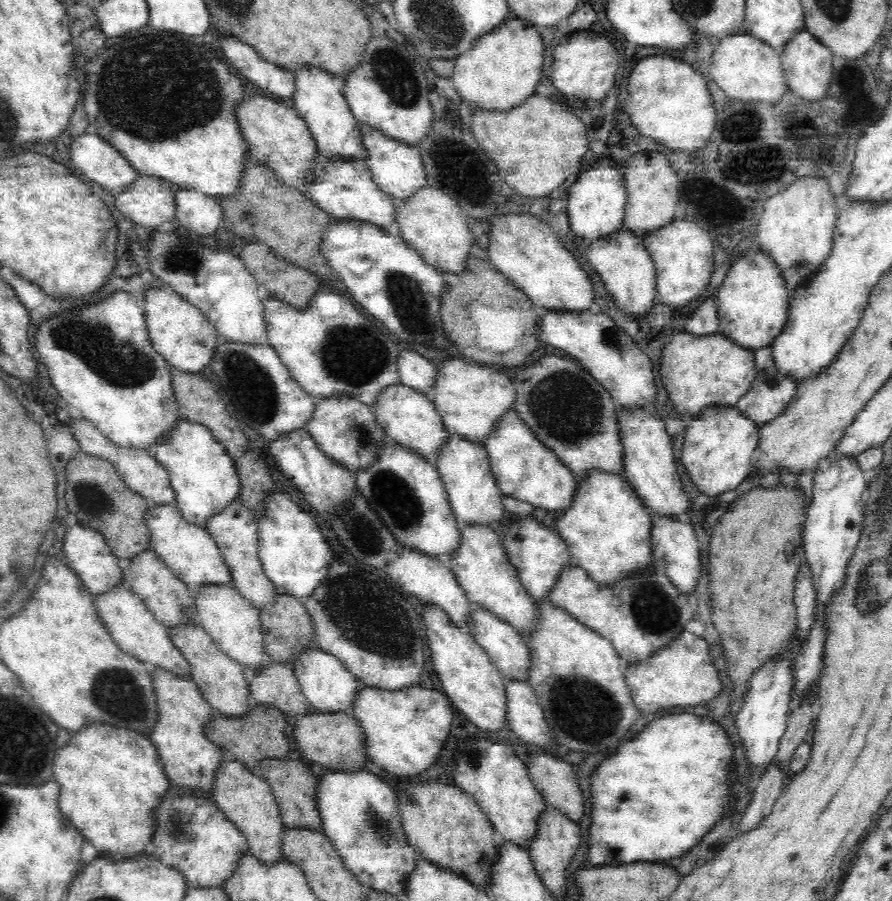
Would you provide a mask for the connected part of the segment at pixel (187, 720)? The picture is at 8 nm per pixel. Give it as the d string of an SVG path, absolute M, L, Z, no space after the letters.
M154 666L149 667L149 673L157 714L146 736L155 746L159 764L168 780L205 795L211 789L215 768L227 756L216 743L207 739L203 731L205 720L210 720L214 711L205 702L200 689L191 678Z

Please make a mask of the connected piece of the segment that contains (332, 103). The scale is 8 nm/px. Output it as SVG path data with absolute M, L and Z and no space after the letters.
M300 65L292 73L294 84L292 104L307 125L312 140L317 146L317 153L340 156L348 161L363 161L365 151L357 127L358 122L350 113L350 109L340 93L341 88L334 84L331 74L314 65Z

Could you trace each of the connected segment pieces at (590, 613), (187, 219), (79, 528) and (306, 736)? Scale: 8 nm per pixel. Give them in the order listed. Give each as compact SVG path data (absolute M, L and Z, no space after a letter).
M656 563L605 585L591 580L578 565L566 564L550 590L549 601L609 640L623 663L648 660L657 648L676 640L685 630L684 624L692 620L687 594L678 592Z
M184 187L173 189L173 199L174 222L180 222L180 226L194 230L196 234L204 234L202 237L209 237L218 228L223 210L216 198Z
M80 522L68 526L62 538L62 550L62 556L68 560L70 569L92 596L108 592L114 585L123 583L121 561L110 552L103 536L96 529Z
M310 710L303 715L296 716L292 736L303 755L308 760L320 764L322 768L358 769L364 766L367 759L363 732L358 721L350 713Z

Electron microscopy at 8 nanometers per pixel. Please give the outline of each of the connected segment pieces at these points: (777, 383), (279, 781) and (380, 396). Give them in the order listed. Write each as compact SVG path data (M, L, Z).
M773 366L766 370L759 370L748 393L744 394L735 404L735 409L748 420L751 420L756 428L763 427L768 421L781 415L788 403L793 400L797 384L792 380L781 378Z
M265 758L256 766L259 774L268 784L278 805L281 823L286 828L309 828L319 830L319 814L315 805L315 784L317 777L298 760Z
M401 382L378 391L370 407L377 425L390 441L411 448L428 460L433 461L442 443L447 439L448 433L443 428L440 415L435 411L435 404L430 396Z

